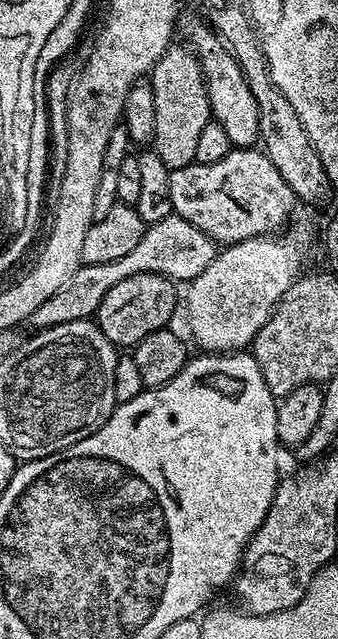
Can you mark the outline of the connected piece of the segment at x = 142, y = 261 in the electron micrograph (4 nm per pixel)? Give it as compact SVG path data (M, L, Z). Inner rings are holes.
M168 215L163 217L163 221L148 224L139 245L135 245L135 249L129 250L124 257L119 257L116 261L99 261L99 265L86 263L81 266L71 277L71 281L67 281L67 285L63 285L63 289L59 289L59 293L55 293L55 297L43 301L43 305L39 305L39 309L35 309L35 313L31 313L31 317L27 321L28 326L33 326L33 329L44 329L55 325L63 325L67 321L93 319L103 301L103 297L107 297L107 292L113 286L119 285L119 281L127 281L127 277L135 277L139 273L155 273L174 281L194 279L199 277L199 273L203 273L203 269L207 269L207 265L211 265L211 261L216 257L218 250L218 244L214 243L207 233L195 229L195 225L191 225L191 221L187 221L178 215Z

